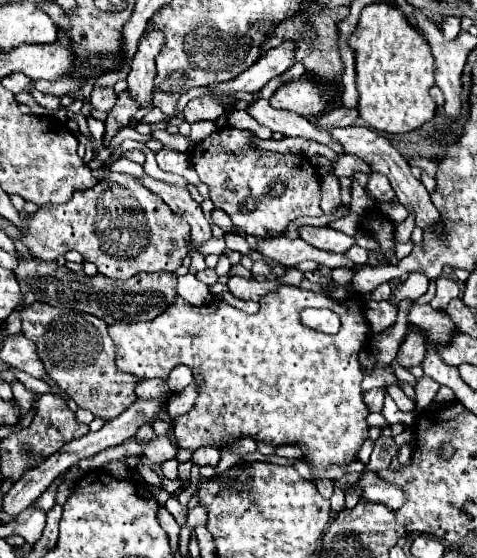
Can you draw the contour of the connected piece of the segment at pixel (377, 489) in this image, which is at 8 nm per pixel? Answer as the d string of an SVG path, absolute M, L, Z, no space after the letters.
M365 469L361 471L361 479L357 483L345 485L345 493L355 493L361 491L359 501L373 501L373 503L383 503L389 509L395 511L395 507L403 505L403 491L399 491L397 487L383 483L383 479L379 479L373 471Z

